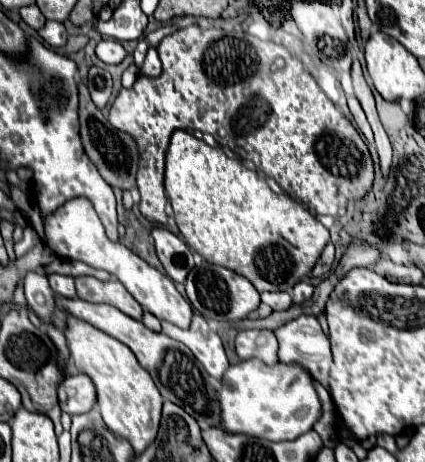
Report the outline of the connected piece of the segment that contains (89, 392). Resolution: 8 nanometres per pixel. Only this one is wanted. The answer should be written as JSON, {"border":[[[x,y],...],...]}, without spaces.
{"border":[[[79,372],[75,376],[67,376],[59,390],[59,406],[67,414],[85,414],[97,404],[97,390],[93,388],[93,380]]]}

